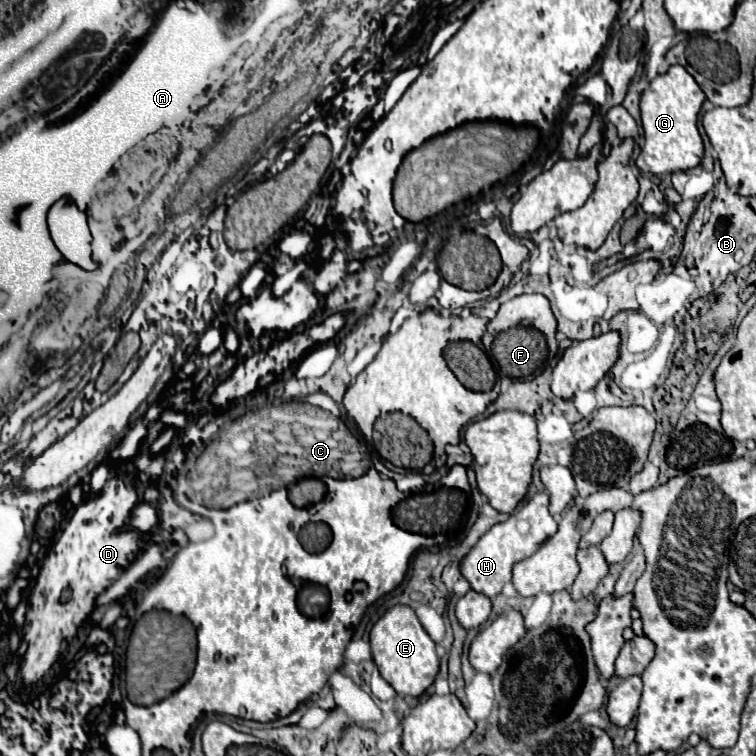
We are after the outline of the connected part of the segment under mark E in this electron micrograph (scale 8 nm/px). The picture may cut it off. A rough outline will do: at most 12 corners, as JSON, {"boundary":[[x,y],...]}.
{"boundary":[[408,605],[370,631],[380,675],[420,697],[440,669],[436,643]]}

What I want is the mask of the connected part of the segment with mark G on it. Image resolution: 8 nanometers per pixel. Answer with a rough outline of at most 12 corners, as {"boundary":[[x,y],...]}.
{"boundary":[[672,65],[642,93],[644,173],[704,157],[704,91]]}

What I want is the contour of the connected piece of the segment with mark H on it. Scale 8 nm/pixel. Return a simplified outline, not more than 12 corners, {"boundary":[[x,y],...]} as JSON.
{"boundary":[[548,493],[496,523],[464,557],[472,589],[494,599],[512,567],[558,531]]}

